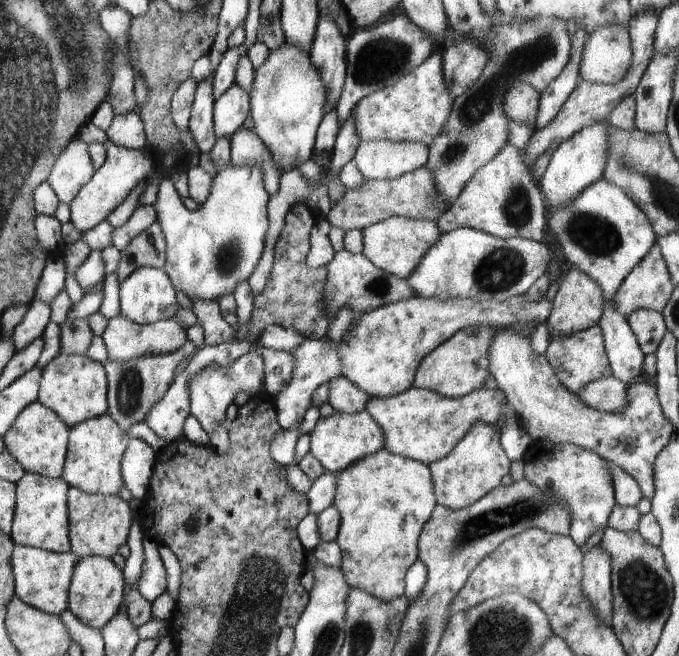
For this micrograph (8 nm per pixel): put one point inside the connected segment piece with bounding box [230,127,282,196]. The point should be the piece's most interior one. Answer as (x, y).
(246, 147)

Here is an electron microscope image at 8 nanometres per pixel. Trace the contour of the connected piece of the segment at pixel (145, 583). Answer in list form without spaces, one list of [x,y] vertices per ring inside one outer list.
[[[144,537],[143,545],[144,562],[137,589],[148,602],[153,603],[169,590],[167,572],[157,549],[158,544],[151,538]]]

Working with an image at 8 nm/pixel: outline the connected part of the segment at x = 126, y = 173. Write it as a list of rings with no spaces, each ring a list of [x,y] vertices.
[[[91,122],[84,126],[78,138],[90,144],[92,142],[102,143],[105,146],[107,157],[101,167],[95,171],[90,180],[78,191],[78,194],[69,202],[71,210],[71,222],[82,234],[93,226],[107,220],[107,216],[118,208],[128,198],[129,192],[133,191],[148,176],[153,168],[153,160],[146,148],[130,150],[116,146],[106,136],[106,132],[96,128]]]

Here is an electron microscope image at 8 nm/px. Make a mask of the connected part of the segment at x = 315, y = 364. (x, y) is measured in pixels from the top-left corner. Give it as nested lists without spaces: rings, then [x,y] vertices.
[[[304,339],[292,352],[294,359],[294,370],[291,374],[291,382],[288,381],[285,387],[276,395],[269,396],[275,406],[277,419],[282,429],[297,429],[297,422],[301,416],[311,406],[311,396],[314,390],[322,383],[328,383],[329,380],[342,376],[341,364],[339,359],[338,345],[330,347],[327,341],[320,339],[311,341]]]

